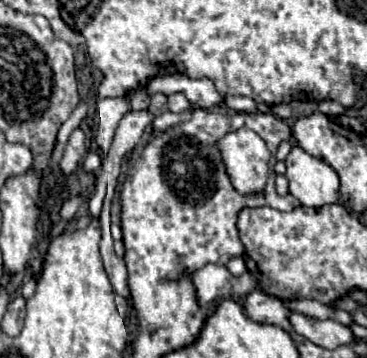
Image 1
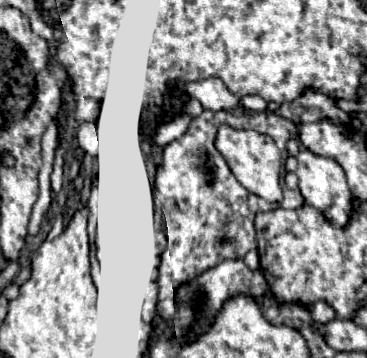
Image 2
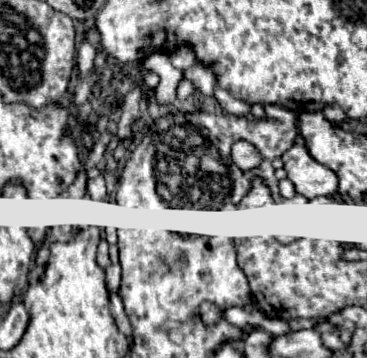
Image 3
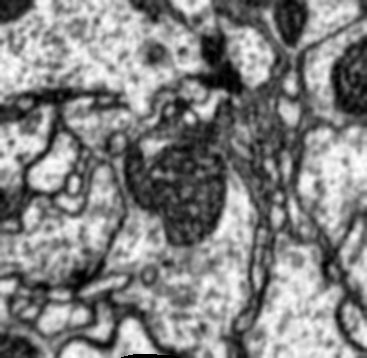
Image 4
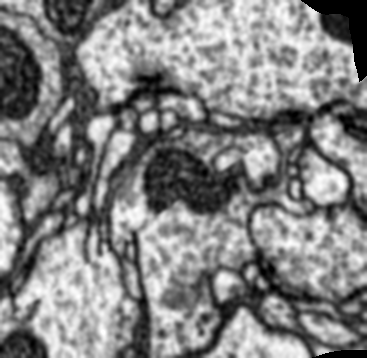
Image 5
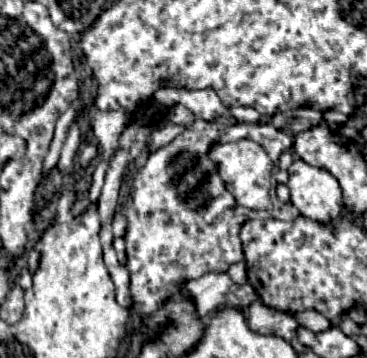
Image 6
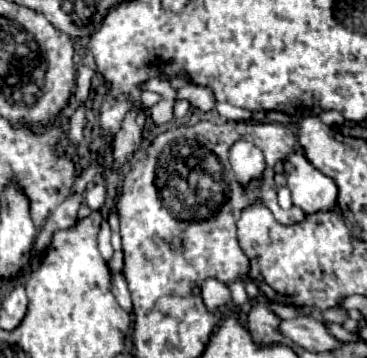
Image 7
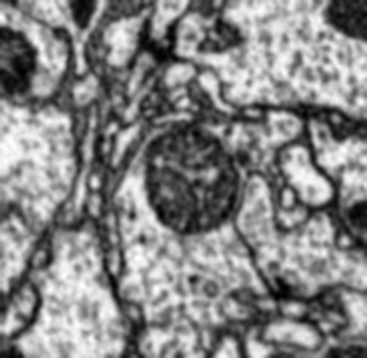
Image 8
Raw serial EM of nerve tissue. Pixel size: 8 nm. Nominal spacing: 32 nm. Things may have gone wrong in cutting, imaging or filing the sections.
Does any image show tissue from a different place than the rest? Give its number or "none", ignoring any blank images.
none

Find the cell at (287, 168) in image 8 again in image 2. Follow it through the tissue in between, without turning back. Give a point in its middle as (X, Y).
(323, 184)

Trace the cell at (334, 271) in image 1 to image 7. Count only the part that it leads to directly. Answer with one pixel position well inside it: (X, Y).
(315, 264)

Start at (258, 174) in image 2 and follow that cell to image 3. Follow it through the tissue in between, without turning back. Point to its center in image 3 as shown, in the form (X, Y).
(244, 155)

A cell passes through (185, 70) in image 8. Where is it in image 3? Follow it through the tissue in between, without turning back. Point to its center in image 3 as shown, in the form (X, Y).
(184, 57)

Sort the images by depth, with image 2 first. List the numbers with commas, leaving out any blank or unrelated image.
2, 6, 1, 5, 7, 3, 4, 8

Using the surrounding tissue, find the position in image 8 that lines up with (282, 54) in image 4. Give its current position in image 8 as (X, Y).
(90, 39)

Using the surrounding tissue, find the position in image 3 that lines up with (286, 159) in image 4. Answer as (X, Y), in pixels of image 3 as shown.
(88, 130)

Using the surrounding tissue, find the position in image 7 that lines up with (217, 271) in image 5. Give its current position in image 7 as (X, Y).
(205, 279)

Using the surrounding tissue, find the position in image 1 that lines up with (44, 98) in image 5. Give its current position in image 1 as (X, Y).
(58, 100)

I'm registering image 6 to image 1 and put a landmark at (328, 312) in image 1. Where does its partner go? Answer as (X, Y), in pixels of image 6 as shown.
(330, 322)

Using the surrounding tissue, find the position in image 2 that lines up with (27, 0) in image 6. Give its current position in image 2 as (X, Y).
(6, 9)

